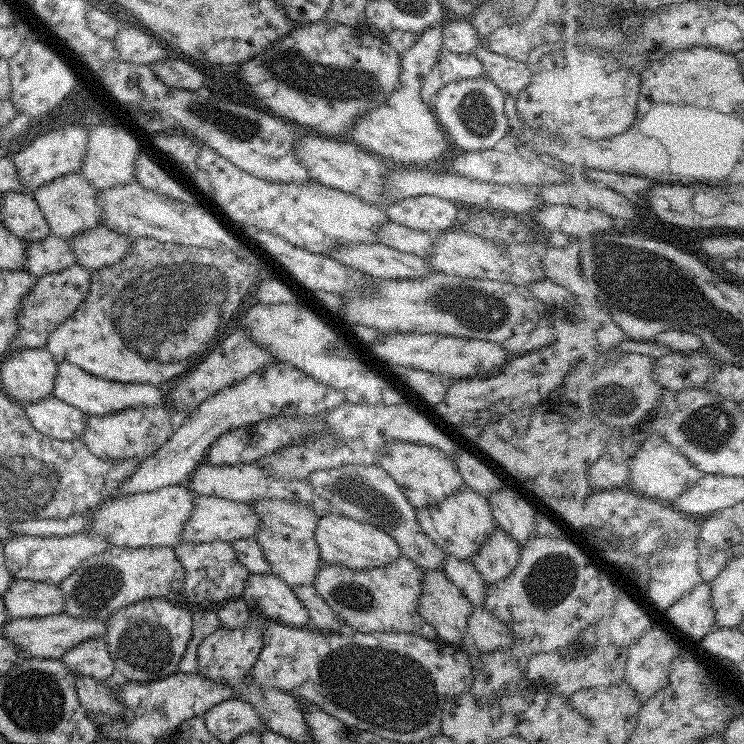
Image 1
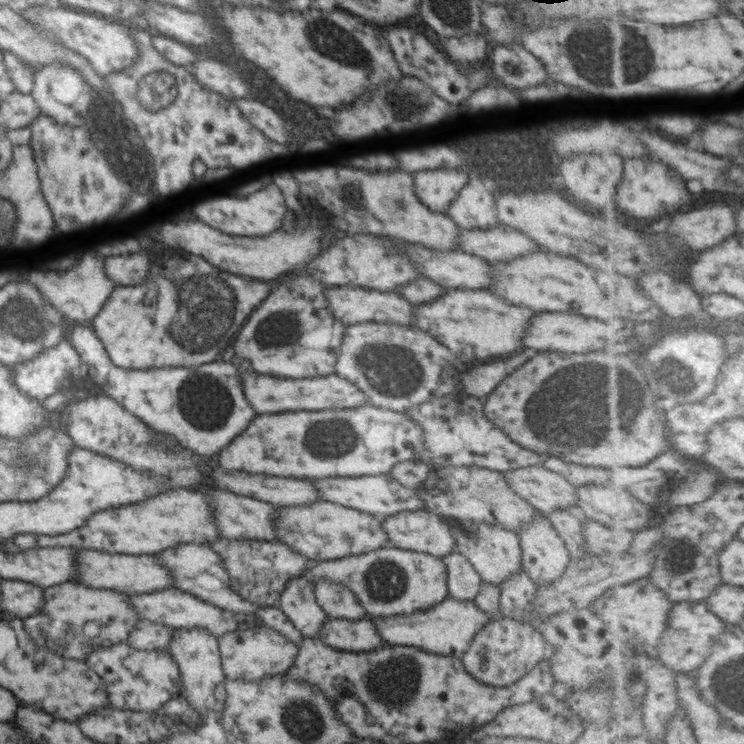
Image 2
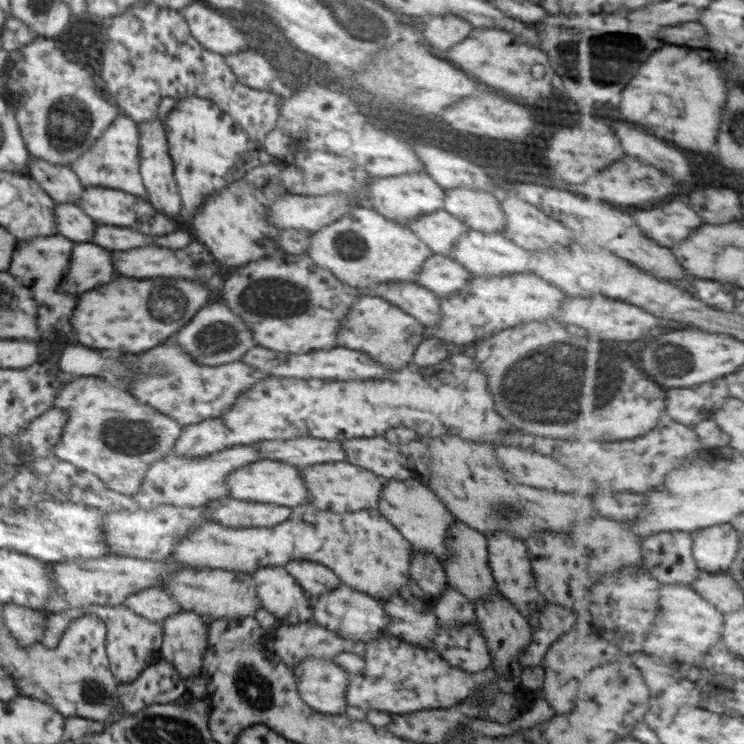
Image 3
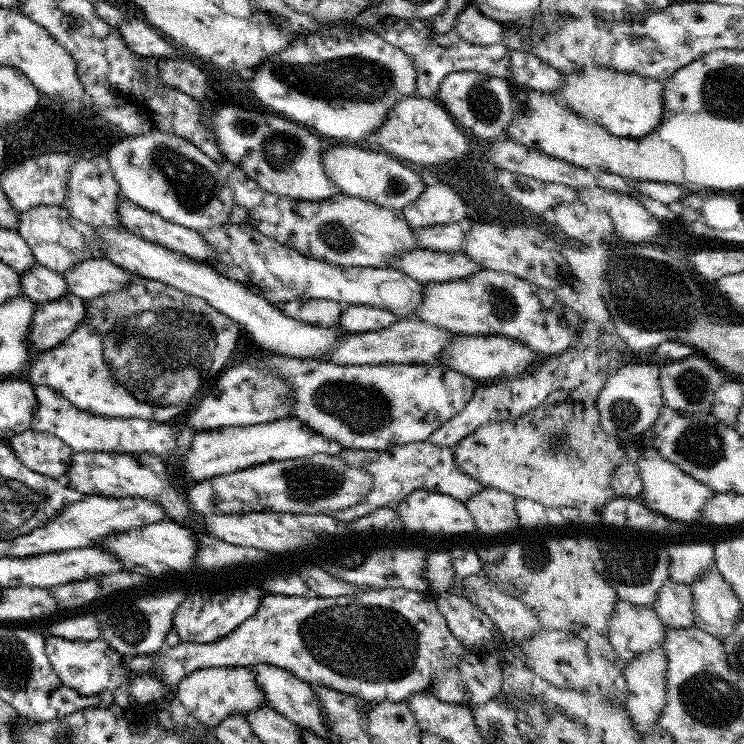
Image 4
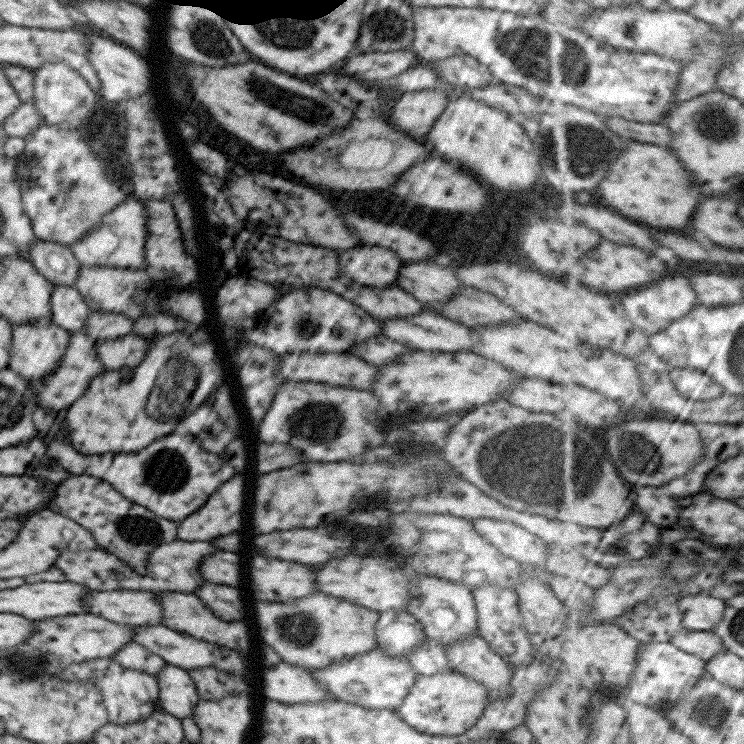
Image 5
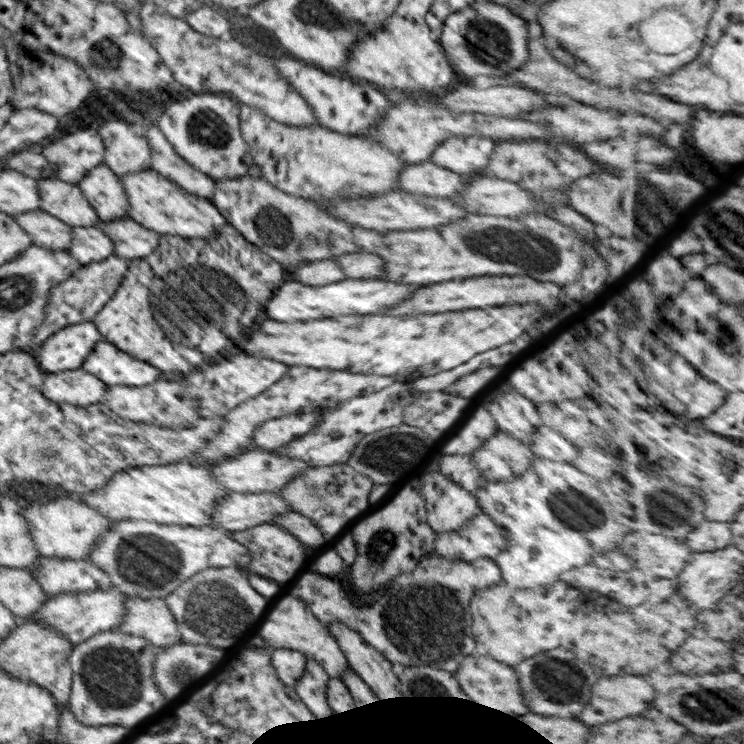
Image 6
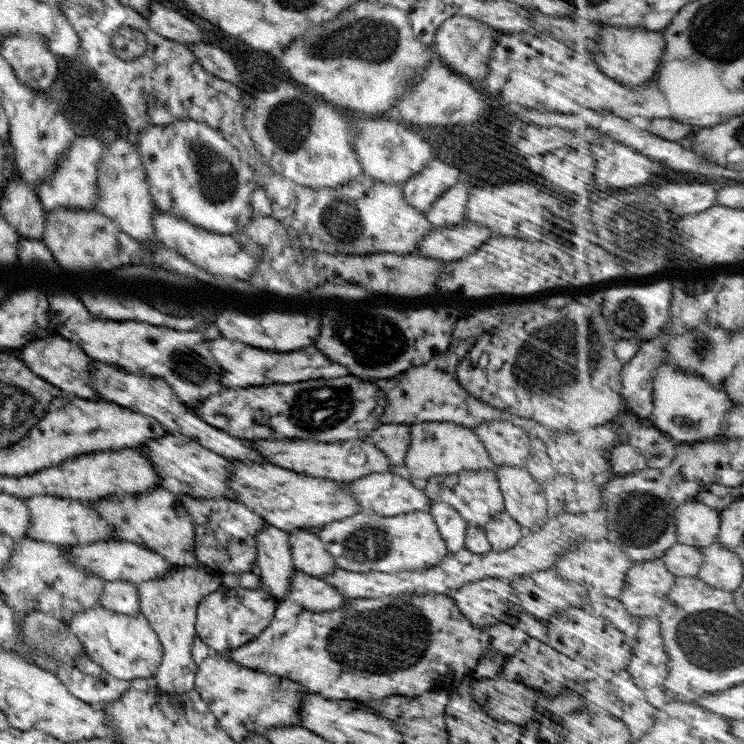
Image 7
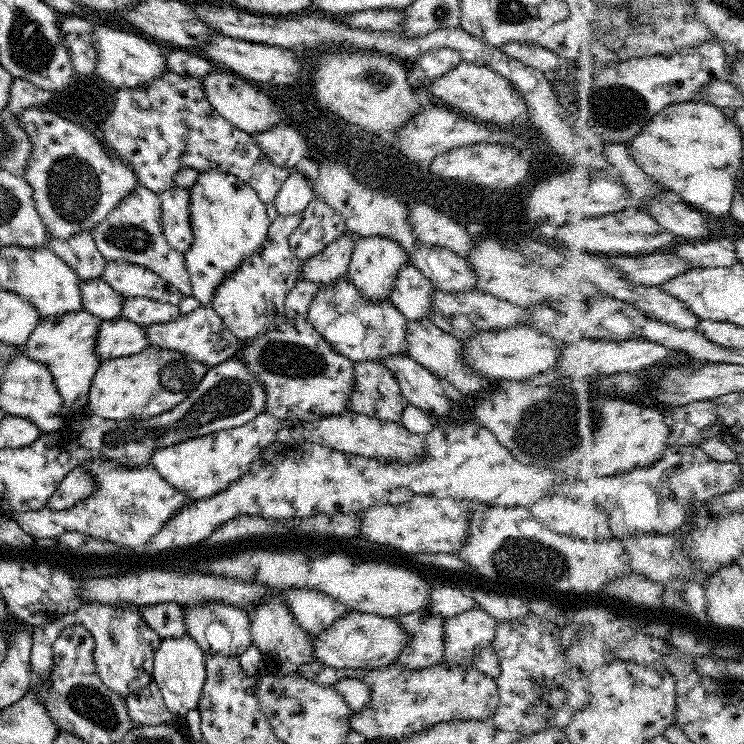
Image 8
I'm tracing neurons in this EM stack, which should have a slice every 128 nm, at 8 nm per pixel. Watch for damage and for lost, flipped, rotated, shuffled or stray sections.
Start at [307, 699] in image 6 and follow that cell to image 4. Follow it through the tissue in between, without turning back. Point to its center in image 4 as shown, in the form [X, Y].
[234, 733]

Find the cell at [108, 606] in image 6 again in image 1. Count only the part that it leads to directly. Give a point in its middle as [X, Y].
[51, 638]

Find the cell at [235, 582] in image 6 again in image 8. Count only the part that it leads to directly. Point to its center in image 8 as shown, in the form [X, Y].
[179, 671]

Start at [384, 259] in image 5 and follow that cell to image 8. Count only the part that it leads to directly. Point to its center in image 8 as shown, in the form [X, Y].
[374, 264]

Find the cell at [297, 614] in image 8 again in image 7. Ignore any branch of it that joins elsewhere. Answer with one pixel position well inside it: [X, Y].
[308, 556]

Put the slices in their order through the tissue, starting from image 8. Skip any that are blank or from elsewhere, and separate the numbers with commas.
8, 3, 5, 2, 7, 4, 1, 6

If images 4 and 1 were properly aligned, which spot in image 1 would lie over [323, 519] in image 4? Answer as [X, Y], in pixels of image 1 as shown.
[323, 471]

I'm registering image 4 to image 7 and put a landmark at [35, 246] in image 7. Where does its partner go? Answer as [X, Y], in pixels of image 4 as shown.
[20, 244]

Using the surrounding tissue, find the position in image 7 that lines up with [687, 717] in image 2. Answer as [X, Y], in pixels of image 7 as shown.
[661, 669]

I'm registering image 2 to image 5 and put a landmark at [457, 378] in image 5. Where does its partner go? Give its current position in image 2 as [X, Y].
[506, 325]

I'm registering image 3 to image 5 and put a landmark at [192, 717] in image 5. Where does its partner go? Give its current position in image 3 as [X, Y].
[188, 659]

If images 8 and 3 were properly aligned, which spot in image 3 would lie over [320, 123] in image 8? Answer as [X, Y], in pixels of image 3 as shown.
[308, 65]

